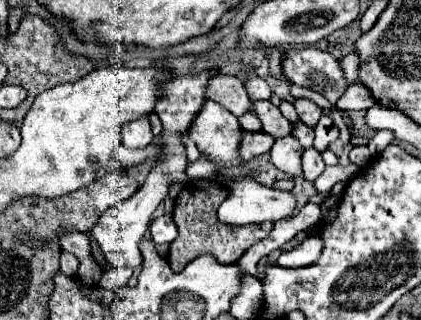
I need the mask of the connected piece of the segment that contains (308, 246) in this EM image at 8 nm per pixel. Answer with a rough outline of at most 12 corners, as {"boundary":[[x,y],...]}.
{"boundary":[[307,237],[293,251],[283,251],[281,267],[305,267],[321,253],[319,237]]}

